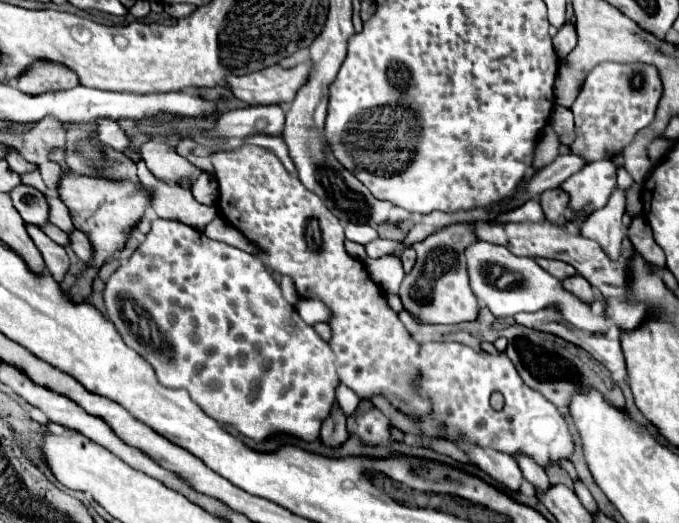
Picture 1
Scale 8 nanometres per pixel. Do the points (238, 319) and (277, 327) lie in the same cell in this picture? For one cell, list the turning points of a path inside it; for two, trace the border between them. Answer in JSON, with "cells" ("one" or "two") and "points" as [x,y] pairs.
{"cells":"one","points":[[263,339]]}

